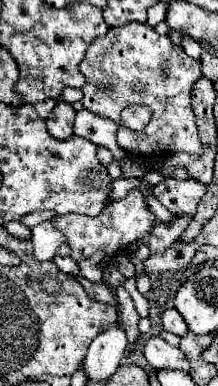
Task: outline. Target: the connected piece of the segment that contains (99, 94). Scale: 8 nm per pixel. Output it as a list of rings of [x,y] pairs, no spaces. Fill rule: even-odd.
[[[125,24],[109,28],[101,38],[95,38],[85,52],[79,72],[85,76],[83,106],[103,118],[119,124],[121,110],[129,104],[145,104],[153,110],[153,118],[143,132],[133,132],[119,126],[117,142],[131,156],[153,152],[187,152],[201,156],[195,114],[191,110],[191,86],[201,78],[199,60],[189,58],[181,46],[175,46],[169,36],[159,36],[147,24]]]

